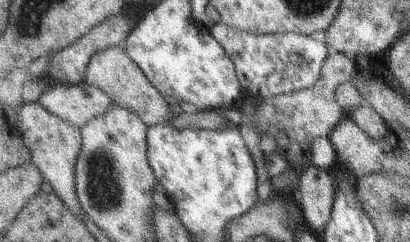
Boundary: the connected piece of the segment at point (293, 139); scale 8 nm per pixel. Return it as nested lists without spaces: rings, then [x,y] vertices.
[[[337,51],[324,62],[320,79],[310,88],[272,97],[254,98],[245,95],[244,100],[238,104],[241,124],[254,122],[260,135],[271,136],[277,147],[275,152],[286,162],[297,161],[301,163],[302,160],[308,159],[300,173],[311,166],[309,155],[312,140],[317,137],[329,137],[334,128],[345,118],[370,138],[376,138],[376,140],[386,138],[388,136],[386,121],[364,101],[361,106],[349,111],[342,109],[337,104],[336,92],[338,88],[342,84],[352,81],[357,70],[358,64],[354,62],[352,57]]]

